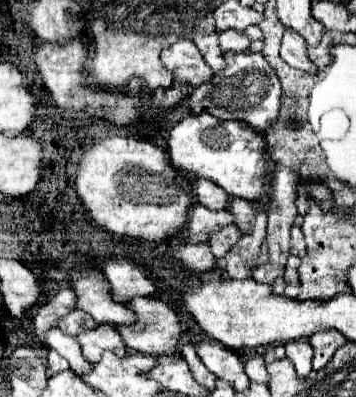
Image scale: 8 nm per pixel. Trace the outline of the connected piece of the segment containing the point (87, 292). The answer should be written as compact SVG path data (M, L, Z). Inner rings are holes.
M87 275L73 283L73 291L77 293L77 307L89 313L97 325L111 323L111 325L133 325L137 321L135 313L117 301L109 293L109 281Z

